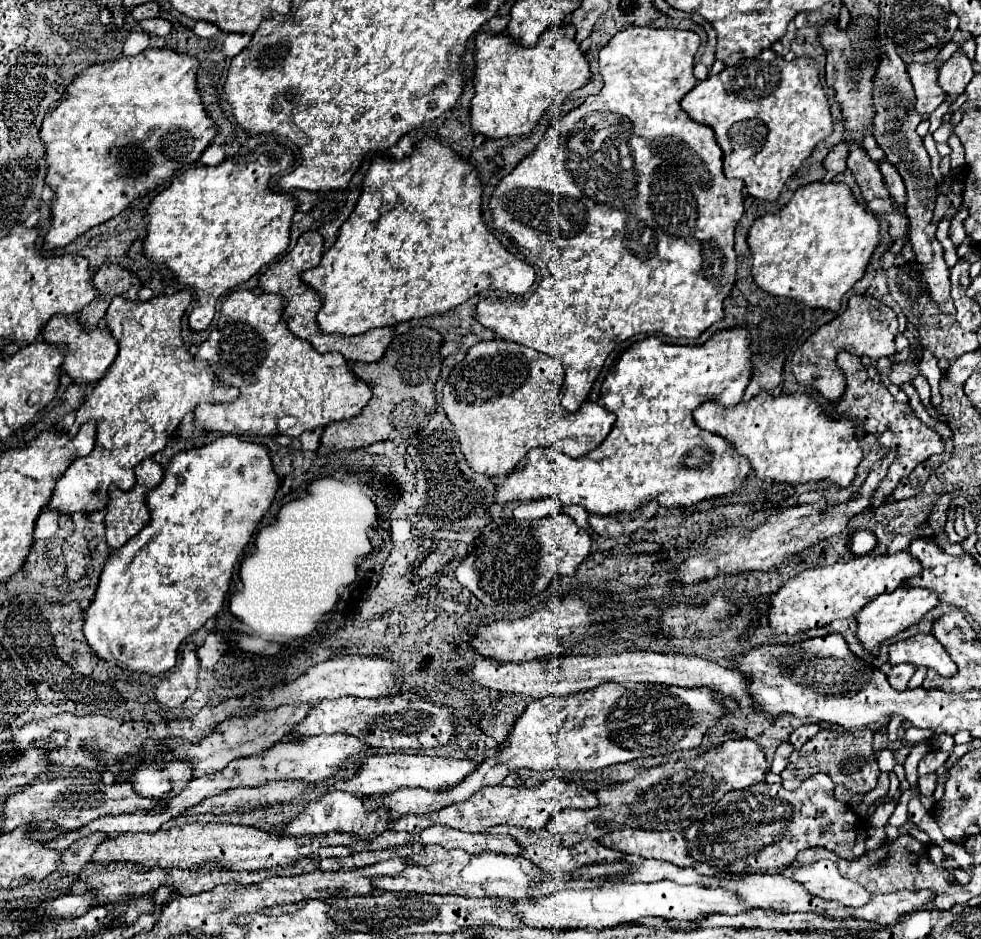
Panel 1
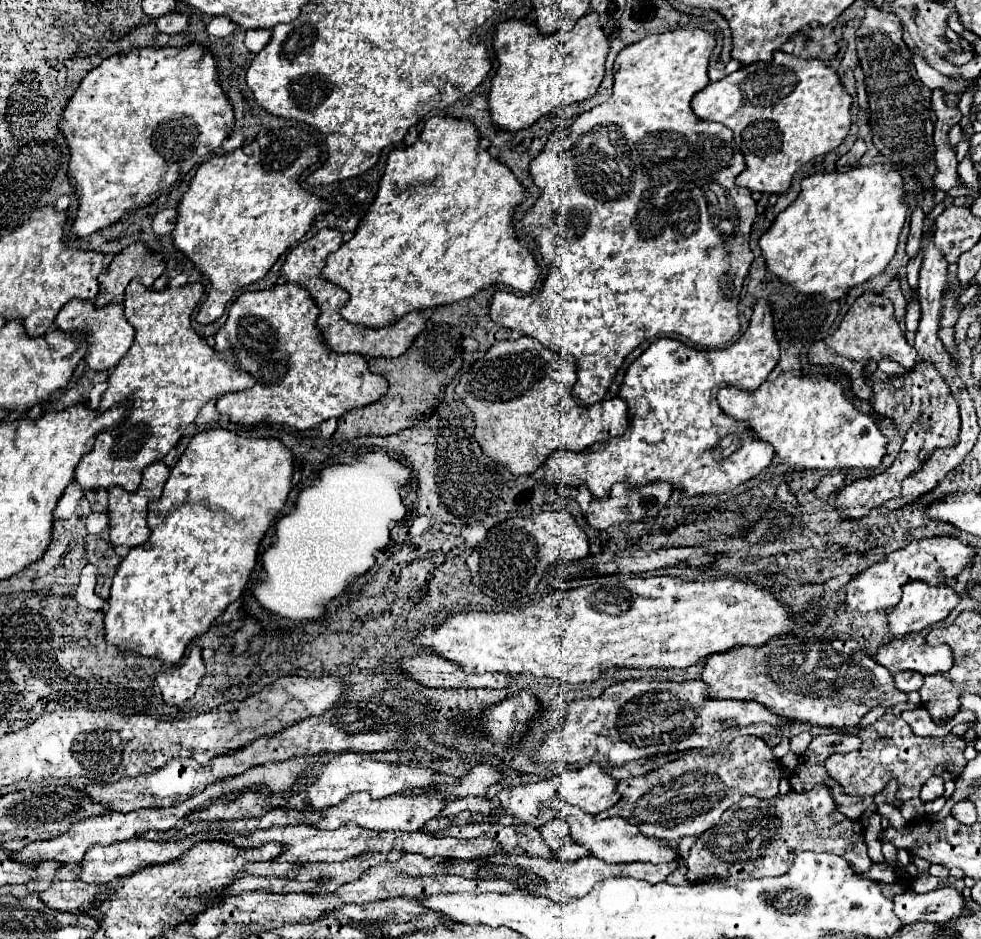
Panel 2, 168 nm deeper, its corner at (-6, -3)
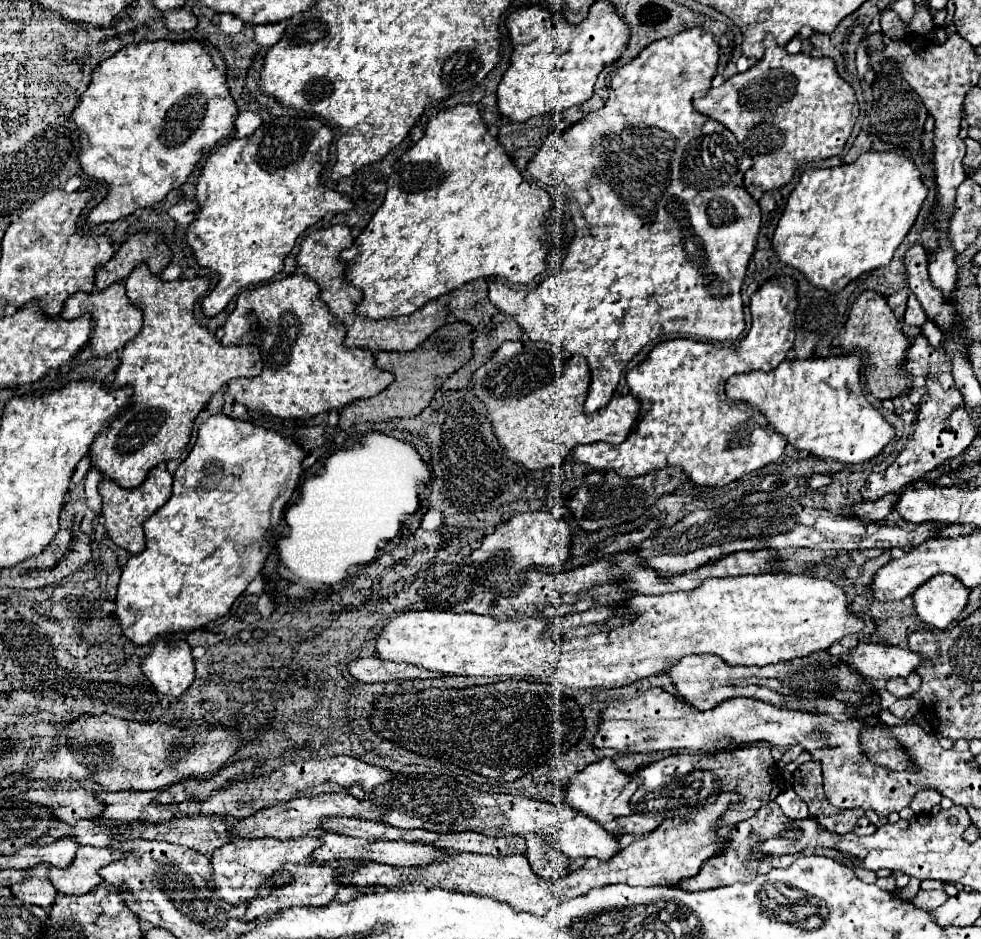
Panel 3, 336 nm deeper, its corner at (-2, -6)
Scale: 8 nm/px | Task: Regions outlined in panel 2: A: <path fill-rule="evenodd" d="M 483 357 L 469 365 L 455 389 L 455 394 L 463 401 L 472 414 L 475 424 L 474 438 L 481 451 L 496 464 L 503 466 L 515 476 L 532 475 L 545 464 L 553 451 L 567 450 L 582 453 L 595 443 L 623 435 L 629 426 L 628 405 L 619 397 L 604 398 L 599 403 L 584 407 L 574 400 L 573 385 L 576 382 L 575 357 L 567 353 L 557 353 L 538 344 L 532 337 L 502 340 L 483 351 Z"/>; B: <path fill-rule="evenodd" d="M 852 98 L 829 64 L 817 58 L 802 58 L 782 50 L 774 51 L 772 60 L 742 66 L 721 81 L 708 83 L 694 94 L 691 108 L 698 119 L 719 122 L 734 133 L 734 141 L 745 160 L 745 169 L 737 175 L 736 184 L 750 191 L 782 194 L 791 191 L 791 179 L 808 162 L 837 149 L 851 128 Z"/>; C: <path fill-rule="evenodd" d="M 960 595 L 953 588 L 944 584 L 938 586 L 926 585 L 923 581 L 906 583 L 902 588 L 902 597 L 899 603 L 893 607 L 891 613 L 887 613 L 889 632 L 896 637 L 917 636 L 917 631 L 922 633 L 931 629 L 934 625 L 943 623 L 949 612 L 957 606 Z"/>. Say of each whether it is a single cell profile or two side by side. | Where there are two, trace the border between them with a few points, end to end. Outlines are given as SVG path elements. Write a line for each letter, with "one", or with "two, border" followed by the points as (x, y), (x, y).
A: one
B: one
C: one

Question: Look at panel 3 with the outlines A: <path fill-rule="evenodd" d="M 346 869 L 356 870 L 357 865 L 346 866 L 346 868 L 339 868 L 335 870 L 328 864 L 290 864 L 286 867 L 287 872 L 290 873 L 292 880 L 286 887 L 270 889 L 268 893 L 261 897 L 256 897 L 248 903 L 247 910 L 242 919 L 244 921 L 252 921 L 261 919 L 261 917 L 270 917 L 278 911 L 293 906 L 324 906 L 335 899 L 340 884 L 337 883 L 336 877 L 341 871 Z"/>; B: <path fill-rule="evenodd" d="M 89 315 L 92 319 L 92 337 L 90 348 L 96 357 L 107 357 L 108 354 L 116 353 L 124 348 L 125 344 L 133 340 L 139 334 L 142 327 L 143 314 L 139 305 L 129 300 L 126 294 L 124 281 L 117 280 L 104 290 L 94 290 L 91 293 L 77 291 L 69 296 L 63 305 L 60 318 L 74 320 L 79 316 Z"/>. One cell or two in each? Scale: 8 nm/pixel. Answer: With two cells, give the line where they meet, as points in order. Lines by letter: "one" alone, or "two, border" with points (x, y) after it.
A: one
B: one

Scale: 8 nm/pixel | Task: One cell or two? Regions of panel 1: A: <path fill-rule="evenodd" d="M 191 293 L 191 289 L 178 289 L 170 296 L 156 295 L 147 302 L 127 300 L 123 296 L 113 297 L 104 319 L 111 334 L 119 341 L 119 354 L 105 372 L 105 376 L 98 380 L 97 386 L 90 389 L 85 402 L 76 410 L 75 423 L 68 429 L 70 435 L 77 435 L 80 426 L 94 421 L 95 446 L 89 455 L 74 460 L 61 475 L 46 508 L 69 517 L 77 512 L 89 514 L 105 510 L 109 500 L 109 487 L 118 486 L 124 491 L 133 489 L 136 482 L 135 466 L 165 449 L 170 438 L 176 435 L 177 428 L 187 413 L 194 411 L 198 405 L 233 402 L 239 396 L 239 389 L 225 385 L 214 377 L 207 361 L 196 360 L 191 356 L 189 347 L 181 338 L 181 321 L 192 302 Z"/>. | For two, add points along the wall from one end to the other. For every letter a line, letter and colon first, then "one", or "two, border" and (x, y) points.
A: one

